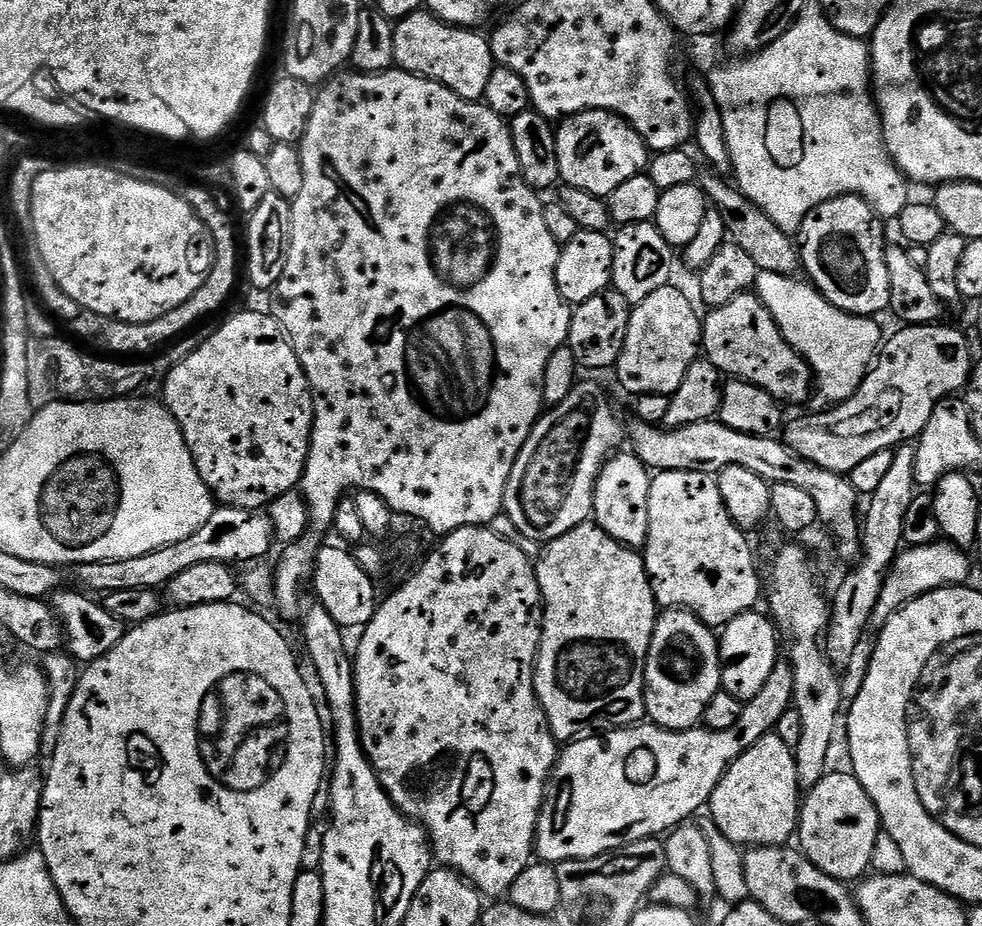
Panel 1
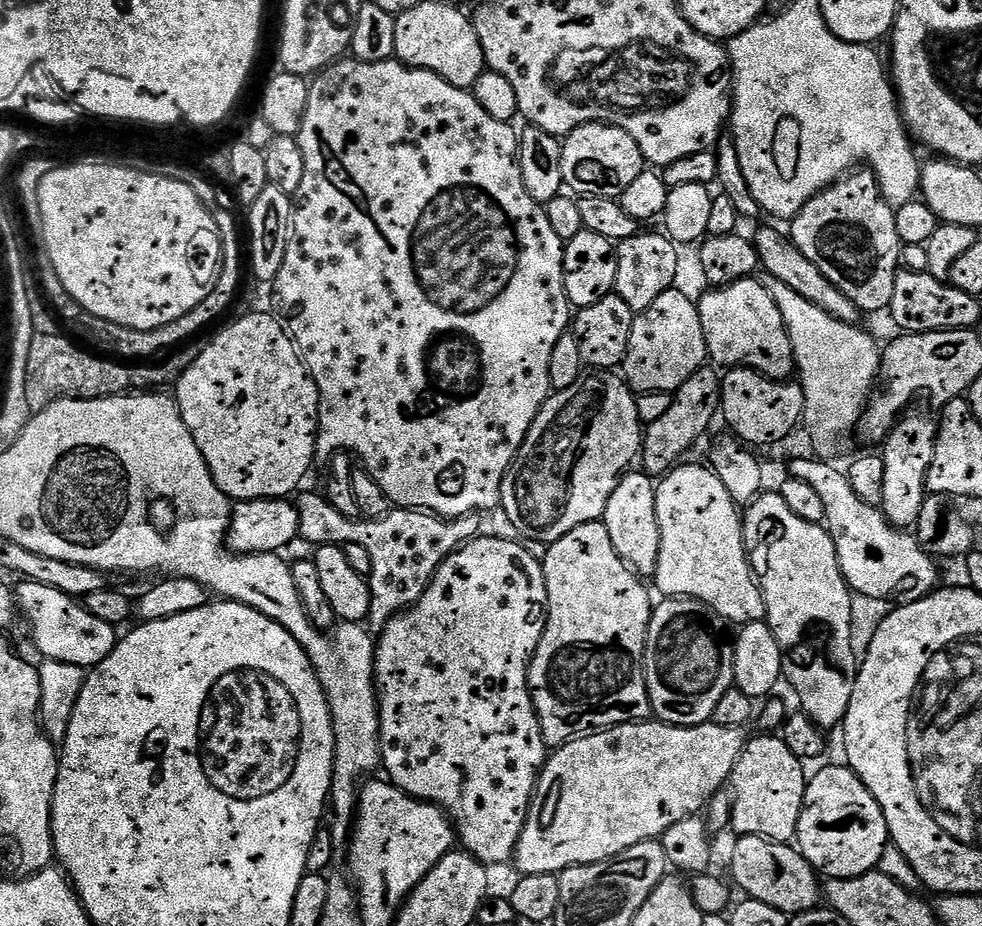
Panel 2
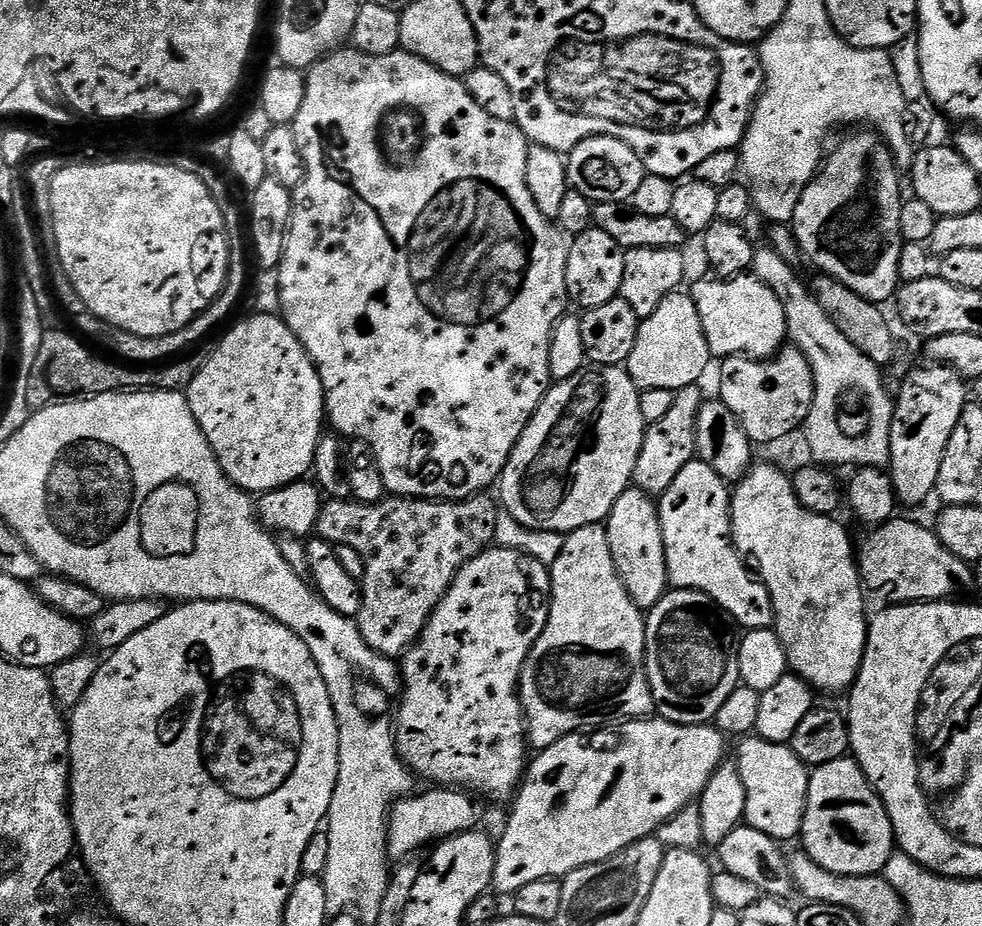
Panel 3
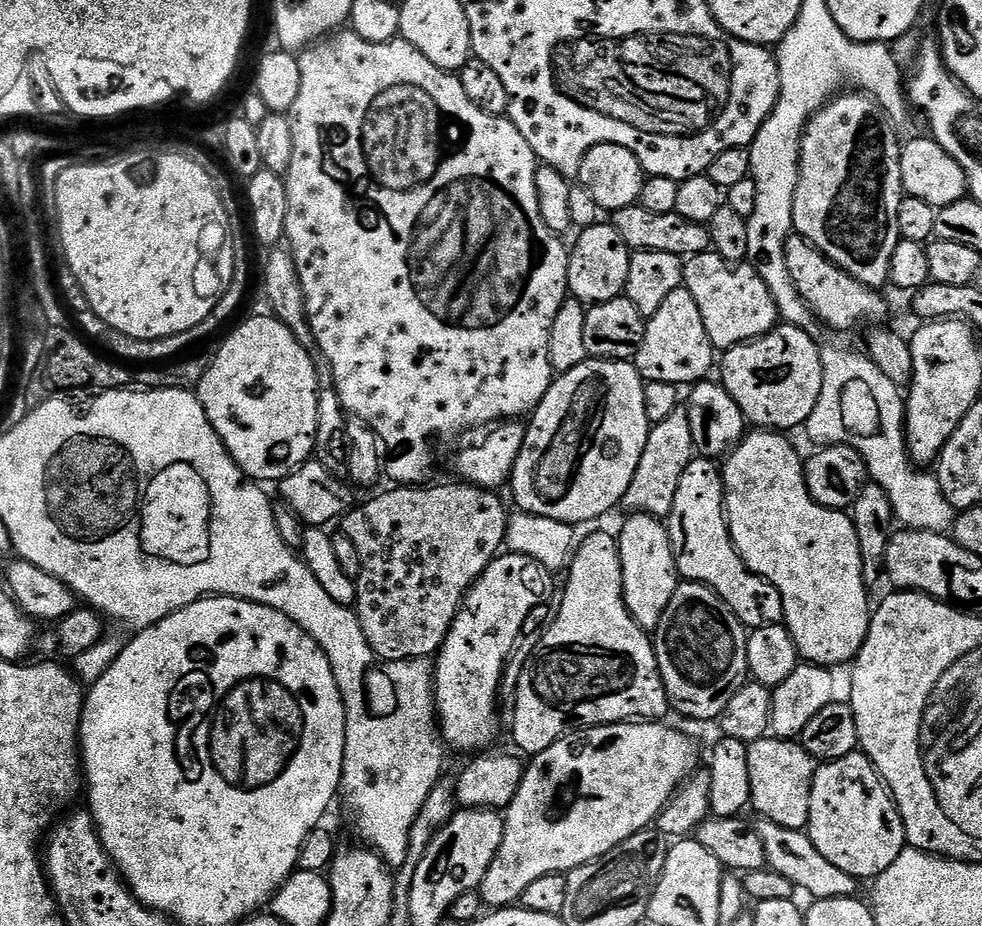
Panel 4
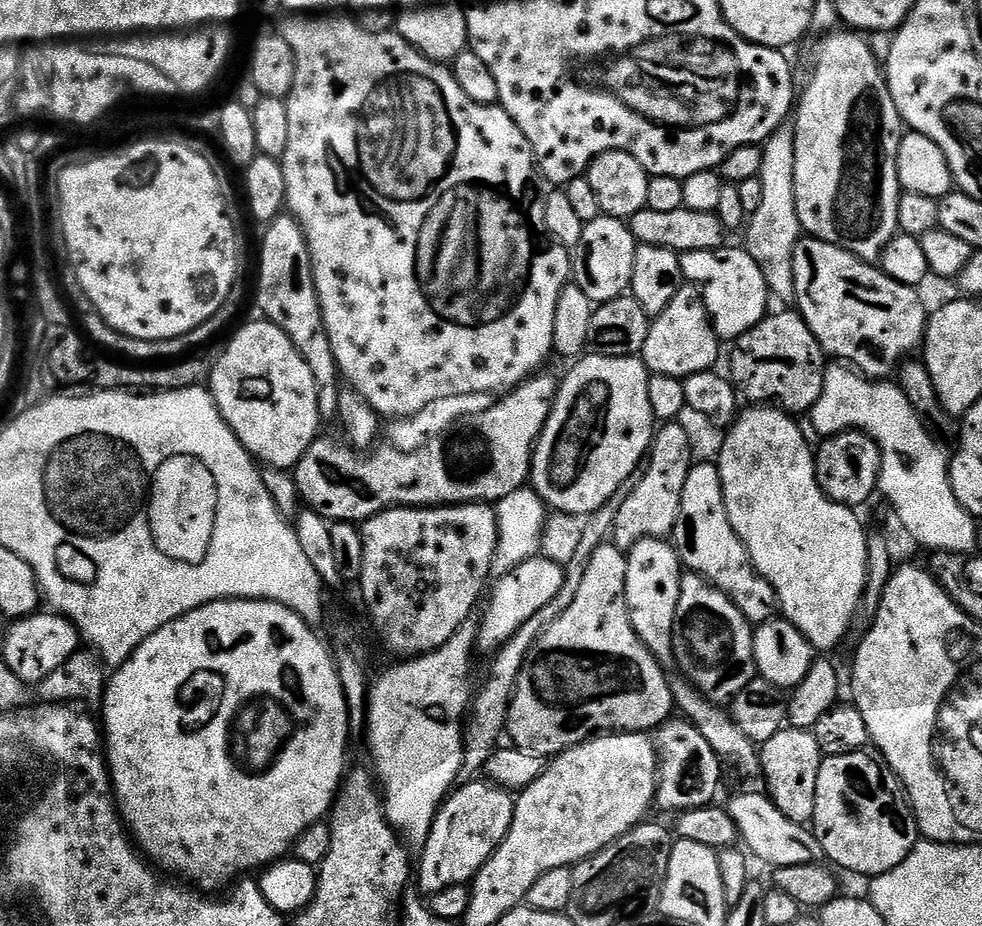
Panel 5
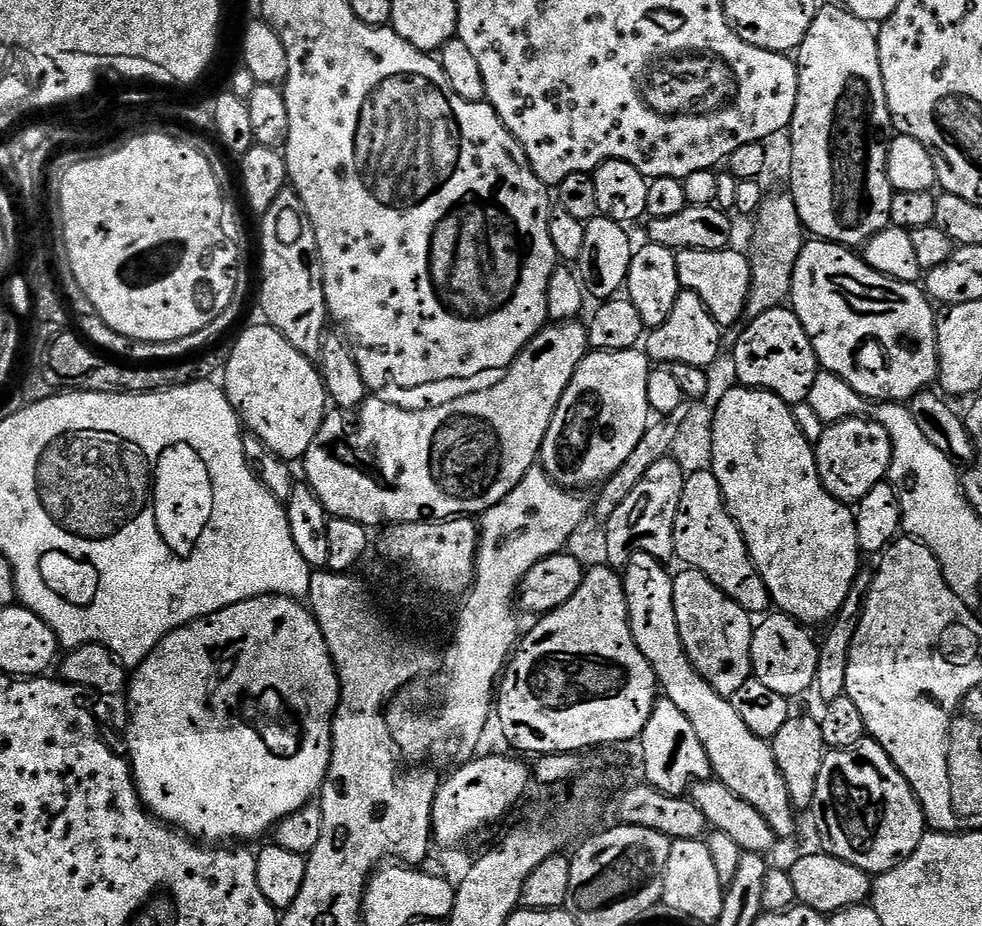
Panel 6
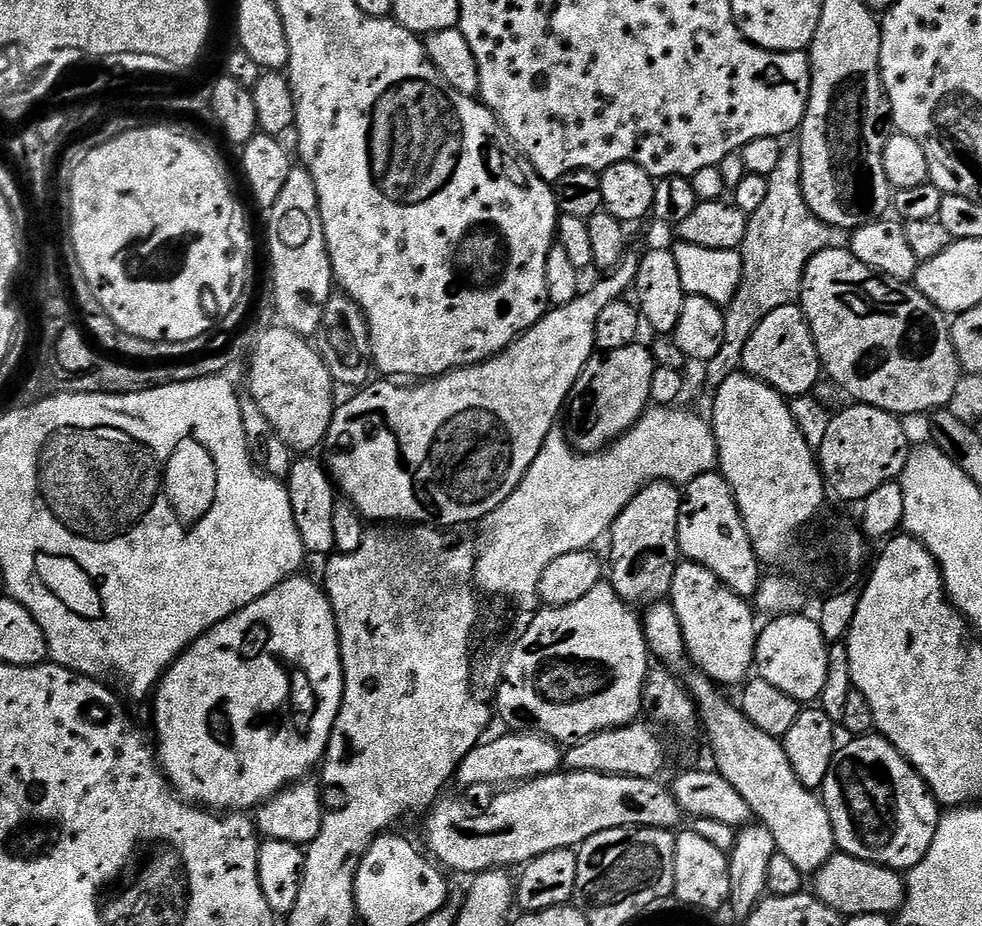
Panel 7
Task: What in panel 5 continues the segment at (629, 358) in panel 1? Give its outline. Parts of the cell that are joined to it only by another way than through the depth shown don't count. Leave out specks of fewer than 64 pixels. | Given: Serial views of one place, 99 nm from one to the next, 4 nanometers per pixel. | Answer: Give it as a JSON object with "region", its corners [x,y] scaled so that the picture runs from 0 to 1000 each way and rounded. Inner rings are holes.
{"region":[[[698,305],[692,308],[690,317],[686,317],[682,330],[678,330],[678,335],[674,335],[674,339],[667,341],[661,349],[654,388],[663,405],[698,411],[712,402],[728,398],[733,375],[735,368],[725,354],[713,312]]]}

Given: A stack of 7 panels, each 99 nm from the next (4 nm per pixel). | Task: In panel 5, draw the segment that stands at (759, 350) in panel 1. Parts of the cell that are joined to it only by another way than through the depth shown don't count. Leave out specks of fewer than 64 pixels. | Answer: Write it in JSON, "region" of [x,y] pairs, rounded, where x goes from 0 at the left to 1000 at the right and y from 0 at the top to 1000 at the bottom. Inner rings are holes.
{"region":[[[738,266],[728,270],[698,272],[692,276],[692,286],[698,303],[713,312],[725,354],[734,368],[753,367],[756,361],[772,352],[783,340],[784,316],[780,300],[772,283],[768,283],[768,279],[764,279],[764,274],[757,267]]]}

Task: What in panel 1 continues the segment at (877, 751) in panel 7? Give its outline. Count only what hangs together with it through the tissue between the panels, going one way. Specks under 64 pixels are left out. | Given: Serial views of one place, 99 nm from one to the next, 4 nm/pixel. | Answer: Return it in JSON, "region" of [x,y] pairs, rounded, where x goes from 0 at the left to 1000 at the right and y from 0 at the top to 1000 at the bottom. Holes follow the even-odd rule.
{"region":[[[844,833],[818,861],[813,891],[814,919],[833,935],[833,940],[851,950],[875,951],[889,936],[892,910],[897,902],[894,875],[867,833]]]}

